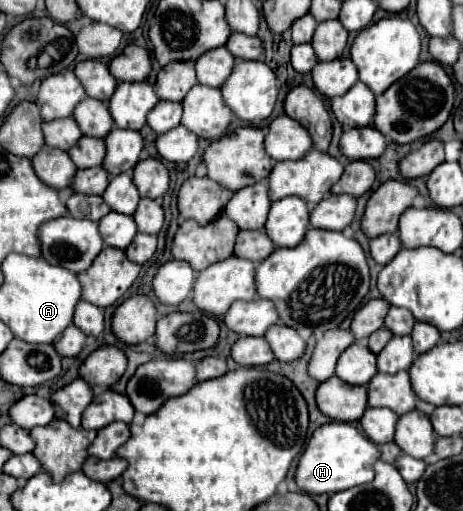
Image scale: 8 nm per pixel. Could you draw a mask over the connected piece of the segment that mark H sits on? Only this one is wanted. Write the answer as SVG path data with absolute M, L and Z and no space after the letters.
M328 422L312 434L304 454L300 456L296 484L310 495L332 495L370 482L374 478L374 464L378 460L380 450L370 438L366 438L364 432L348 422Z

